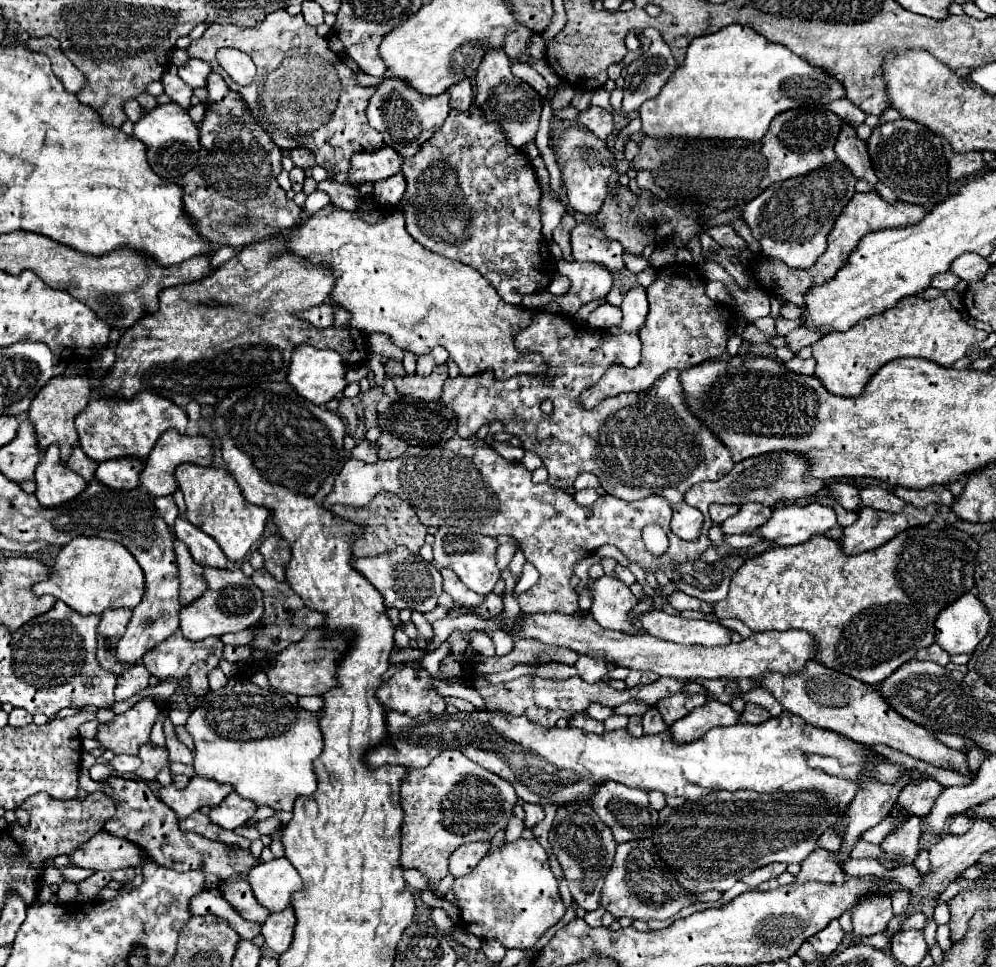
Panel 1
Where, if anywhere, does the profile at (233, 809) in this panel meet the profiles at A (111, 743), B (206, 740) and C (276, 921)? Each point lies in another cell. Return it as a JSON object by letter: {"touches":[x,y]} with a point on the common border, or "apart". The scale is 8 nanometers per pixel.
{"A":"apart","B":{"touches":[246,798]},"C":"apart"}

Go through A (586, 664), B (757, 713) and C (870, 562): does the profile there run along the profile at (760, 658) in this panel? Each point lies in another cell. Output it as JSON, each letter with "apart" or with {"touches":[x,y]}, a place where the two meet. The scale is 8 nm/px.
{"A":{"touches":[594,656]},"B":"apart","C":{"touches":[789,630]}}

